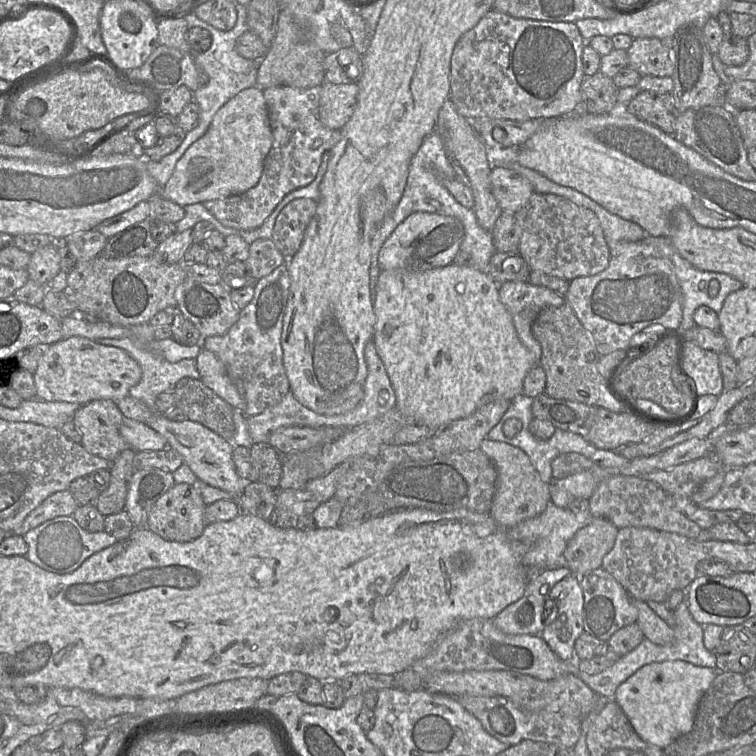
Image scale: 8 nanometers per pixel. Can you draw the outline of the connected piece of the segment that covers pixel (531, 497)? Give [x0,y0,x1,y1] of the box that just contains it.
[480,438,551,529]

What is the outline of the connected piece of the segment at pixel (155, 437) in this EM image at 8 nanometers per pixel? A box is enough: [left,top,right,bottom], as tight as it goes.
[120,417,168,452]

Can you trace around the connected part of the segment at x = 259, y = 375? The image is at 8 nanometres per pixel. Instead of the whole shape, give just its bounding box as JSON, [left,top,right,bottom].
[201,263,290,417]

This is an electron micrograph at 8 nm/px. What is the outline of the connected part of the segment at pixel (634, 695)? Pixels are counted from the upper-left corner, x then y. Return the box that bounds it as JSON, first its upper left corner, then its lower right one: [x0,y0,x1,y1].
[613,660,718,749]

